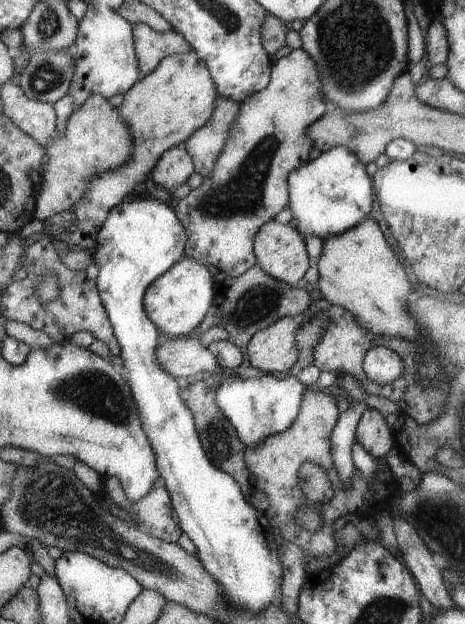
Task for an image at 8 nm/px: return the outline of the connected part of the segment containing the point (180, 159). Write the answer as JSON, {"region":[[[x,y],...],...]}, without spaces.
{"region":[[[177,146],[169,148],[163,153],[152,173],[153,181],[165,187],[165,189],[175,190],[179,185],[187,183],[193,169],[193,162],[190,154]]]}

